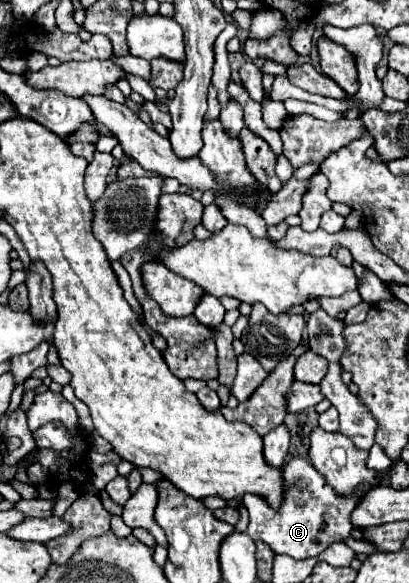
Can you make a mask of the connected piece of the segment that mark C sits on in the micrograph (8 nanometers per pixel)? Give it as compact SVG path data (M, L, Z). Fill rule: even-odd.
M295 455L289 463L283 465L283 503L279 509L271 509L271 505L259 495L245 495L243 505L249 511L249 537L253 541L265 541L275 553L289 555L293 559L309 559L317 557L331 543L343 541L353 525L349 521L351 511L363 499L363 495L371 487L359 487L355 495L339 495L333 487L329 487L327 479L315 471L307 457Z

